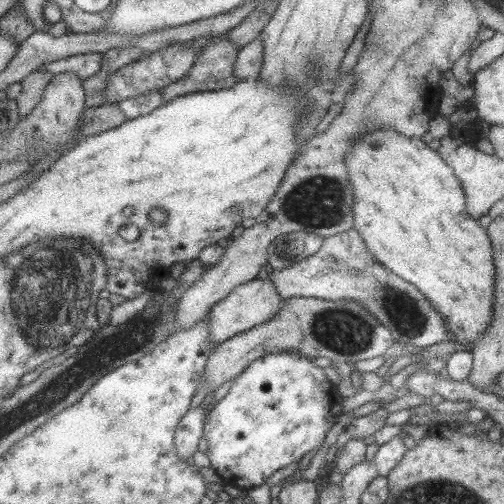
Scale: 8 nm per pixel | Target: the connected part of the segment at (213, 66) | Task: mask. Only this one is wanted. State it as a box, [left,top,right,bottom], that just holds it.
[161,35,239,103]

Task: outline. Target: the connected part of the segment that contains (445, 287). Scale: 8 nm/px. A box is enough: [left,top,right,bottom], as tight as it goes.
[346,129,496,348]

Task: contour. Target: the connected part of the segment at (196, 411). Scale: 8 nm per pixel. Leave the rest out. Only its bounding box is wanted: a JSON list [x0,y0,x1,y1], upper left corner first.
[174,406,205,460]

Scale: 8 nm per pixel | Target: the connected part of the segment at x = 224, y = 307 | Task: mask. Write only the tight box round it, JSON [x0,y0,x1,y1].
[208,277,286,345]

